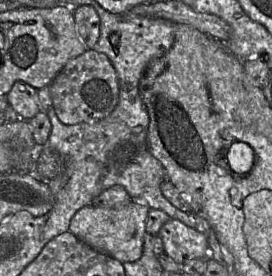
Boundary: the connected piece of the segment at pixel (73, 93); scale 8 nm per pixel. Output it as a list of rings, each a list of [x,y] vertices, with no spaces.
[[[94,48],[67,62],[49,85],[52,106],[58,119],[65,125],[96,122],[107,117],[119,99],[117,72],[108,56]]]

